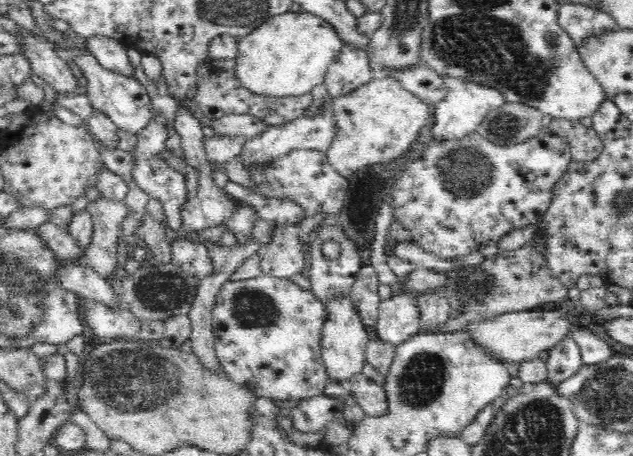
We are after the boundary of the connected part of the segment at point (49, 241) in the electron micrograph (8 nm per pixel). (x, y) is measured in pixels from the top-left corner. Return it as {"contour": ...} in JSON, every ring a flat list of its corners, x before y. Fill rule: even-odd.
{"contour":[[50,221,32,229,32,235,40,239,44,249,48,249,55,257,62,258,62,263,72,263,73,258,83,256,82,251,74,245,68,231,56,227]]}

